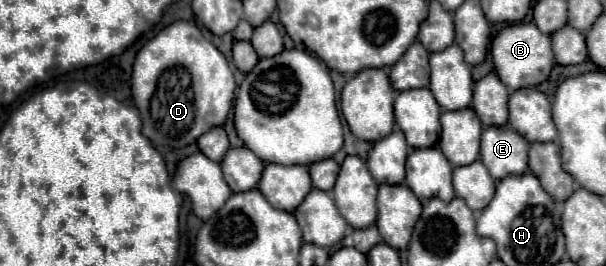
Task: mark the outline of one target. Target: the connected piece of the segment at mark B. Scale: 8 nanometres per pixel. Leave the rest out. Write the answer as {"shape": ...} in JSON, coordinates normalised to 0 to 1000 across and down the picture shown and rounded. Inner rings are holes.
{"shape":[[[848,86],[848,94],[832,102],[812,147],[809,199],[812,199],[815,259],[825,289],[825,305],[832,305],[832,320],[842,327],[845,342],[861,335],[861,327],[881,327],[894,305],[901,305],[908,282],[908,259],[914,244],[908,139],[898,139],[898,124],[891,124],[891,109],[884,109],[884,94],[878,94],[878,86]]]}

